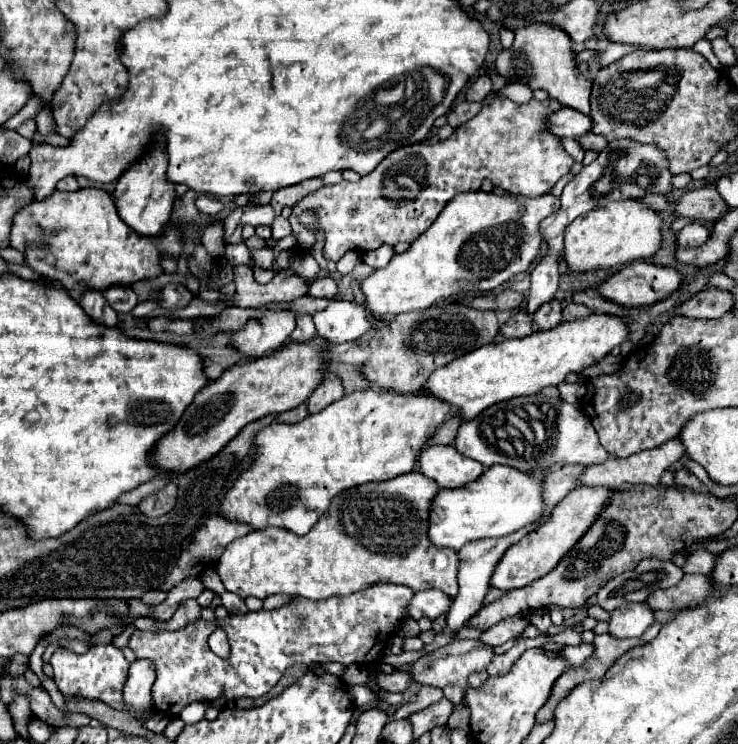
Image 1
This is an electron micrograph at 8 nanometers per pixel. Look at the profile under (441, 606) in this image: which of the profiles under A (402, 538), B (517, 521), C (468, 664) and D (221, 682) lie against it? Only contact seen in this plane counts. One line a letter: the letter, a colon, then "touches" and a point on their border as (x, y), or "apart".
A: touches (436, 589)
B: apart
C: apart
D: touches (410, 603)

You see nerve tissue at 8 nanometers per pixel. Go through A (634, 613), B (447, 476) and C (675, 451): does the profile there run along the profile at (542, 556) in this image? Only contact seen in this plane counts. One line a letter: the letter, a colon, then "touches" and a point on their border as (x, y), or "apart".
A: apart
B: apart
C: touches (599, 485)

